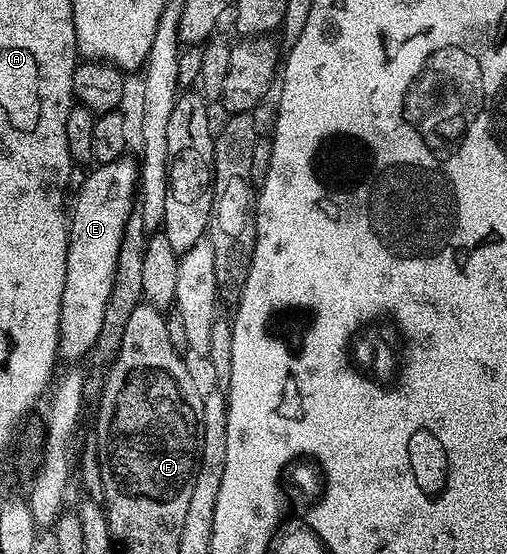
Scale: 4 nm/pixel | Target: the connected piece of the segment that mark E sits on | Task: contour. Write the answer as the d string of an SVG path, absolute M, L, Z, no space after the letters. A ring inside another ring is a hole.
M130 158L100 164L87 176L87 181L79 188L79 197L74 197L69 212L69 239L67 241L67 269L65 270L65 294L61 294L61 326L59 327L59 355L67 362L79 362L92 351L101 333L105 308L113 289L114 271L117 270L118 251L121 249L122 234L127 219L133 211L131 199L136 199L139 170L136 161Z

